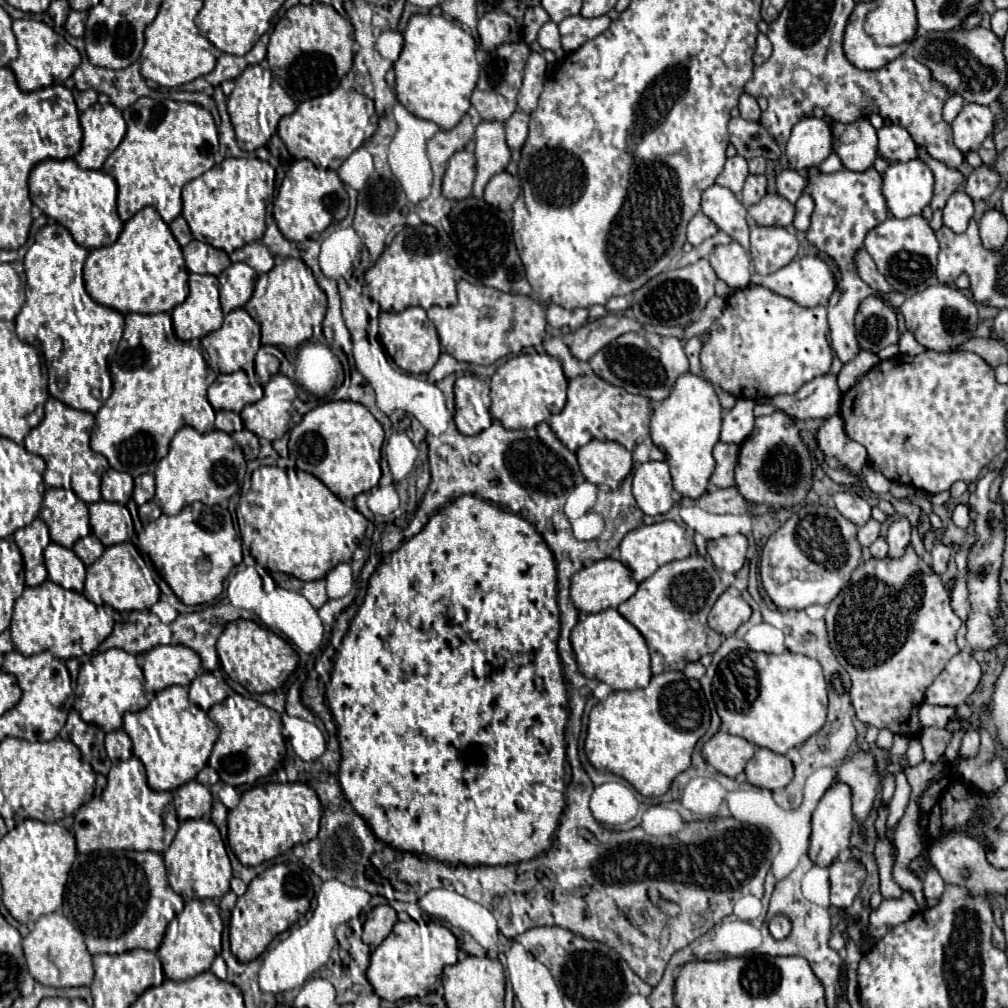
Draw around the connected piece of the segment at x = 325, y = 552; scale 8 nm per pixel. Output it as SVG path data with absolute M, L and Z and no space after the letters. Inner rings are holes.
M258 467L252 473L252 487L246 495L241 495L237 508L237 522L242 543L252 549L252 557L268 571L288 573L302 581L324 579L330 569L342 561L350 561L358 543L366 531L366 517L353 507L344 505L322 481L300 469L281 467ZM248 503L250 511L244 513L240 504Z

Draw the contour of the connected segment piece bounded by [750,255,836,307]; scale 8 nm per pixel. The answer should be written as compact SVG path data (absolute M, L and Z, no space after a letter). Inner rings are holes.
M804 255L804 257L796 257L792 259L792 263L788 263L786 267L782 267L780 271L772 273L772 275L752 275L752 285L762 285L772 289L774 293L780 293L784 297L794 299L796 303L804 305L804 307L814 307L814 305L826 305L832 291L836 289L836 279L834 273L830 269L830 265L818 257L818 255Z

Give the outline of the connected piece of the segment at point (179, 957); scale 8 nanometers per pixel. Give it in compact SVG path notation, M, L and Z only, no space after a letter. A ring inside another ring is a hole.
M188 901L182 909L182 913L176 915L176 919L168 925L164 941L158 949L158 957L162 961L162 969L165 978L172 981L184 981L190 977L196 977L210 969L212 961L220 955L222 949L223 922L218 915L218 907L212 901Z

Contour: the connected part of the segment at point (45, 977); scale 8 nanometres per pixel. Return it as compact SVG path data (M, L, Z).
M54 911L48 915L42 915L34 929L28 933L28 937L22 943L24 957L28 963L30 975L40 983L48 987L82 987L90 985L94 979L94 967L92 967L92 955L86 949L84 935L72 927L72 923L64 917L62 911Z

